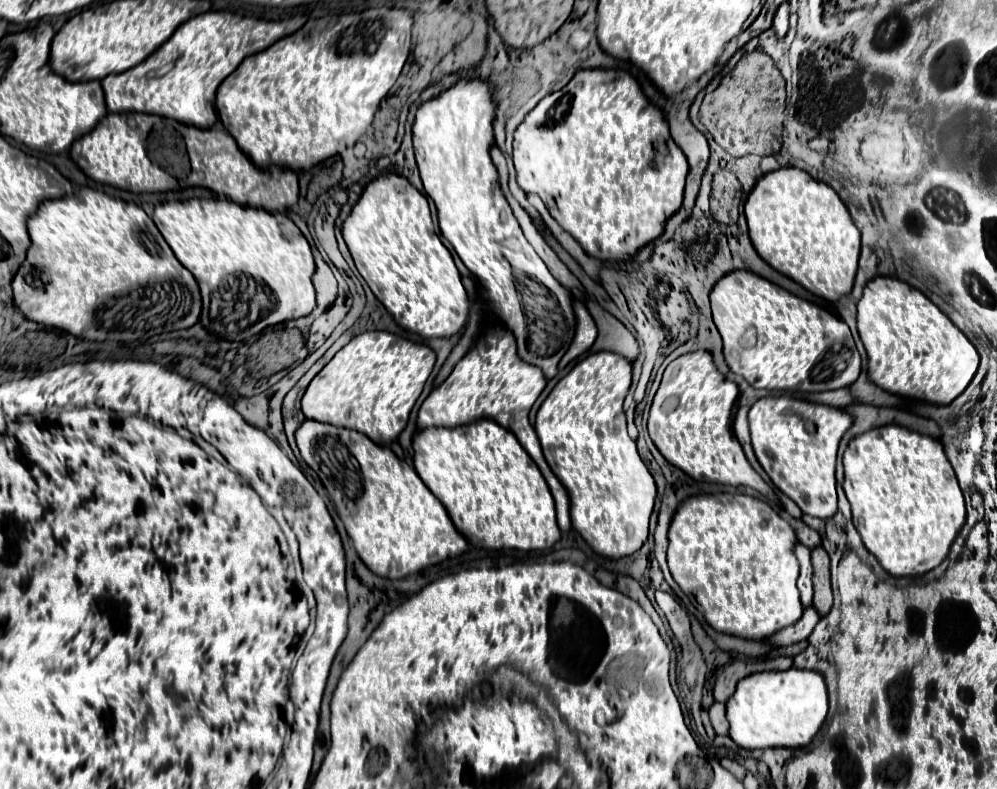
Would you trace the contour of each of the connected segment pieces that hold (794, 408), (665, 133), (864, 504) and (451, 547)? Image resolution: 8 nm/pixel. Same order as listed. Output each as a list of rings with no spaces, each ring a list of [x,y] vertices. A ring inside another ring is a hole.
[[[786,396],[760,398],[748,412],[750,438],[760,466],[778,490],[792,498],[804,514],[816,518],[830,518],[838,510],[834,478],[836,452],[844,432],[852,424],[854,418],[842,408]]]
[[[580,70],[566,88],[538,104],[554,104],[554,124],[548,126],[550,110],[532,110],[516,128],[512,156],[518,186],[524,192],[538,194],[552,218],[576,238],[588,256],[606,262],[632,260],[642,246],[662,234],[666,220],[682,204],[688,162],[674,144],[664,114],[648,102],[638,82],[622,70]],[[536,120],[542,120],[542,126]]]
[[[888,424],[888,426],[880,426],[880,428],[874,428],[870,432],[864,432],[860,436],[856,436],[846,452],[844,452],[844,492],[846,492],[846,498],[850,500],[852,504],[852,518],[854,518],[854,526],[858,530],[858,534],[862,536],[862,542],[864,546],[868,548],[868,552],[872,552],[876,556],[876,560],[882,564],[882,568],[886,572],[890,572],[892,576],[920,576],[920,574],[926,574],[930,572],[932,568],[936,568],[950,552],[950,546],[954,542],[954,538],[958,536],[960,528],[964,526],[966,522],[966,508],[964,508],[964,496],[962,496],[962,490],[958,486],[958,480],[956,480],[956,474],[944,454],[944,448],[938,440],[930,438],[930,436],[924,436],[924,434],[918,434],[918,432],[912,432],[904,426],[898,426],[898,424]]]
[[[304,420],[294,436],[300,448],[300,456],[304,458],[308,468],[312,468],[320,476],[320,482],[324,484],[340,520],[344,522],[344,528],[352,538],[360,560],[376,576],[390,580],[406,578],[408,574],[416,574],[446,558],[460,556],[466,550],[466,538],[456,532],[440,500],[432,496],[432,492],[424,486],[413,466],[400,459],[390,448],[374,444],[368,436],[356,430],[338,428],[314,420]]]

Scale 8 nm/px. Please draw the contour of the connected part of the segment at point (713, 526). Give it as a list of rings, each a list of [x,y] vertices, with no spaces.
[[[702,494],[692,496],[676,510],[668,530],[668,566],[682,592],[694,600],[704,620],[722,634],[748,640],[764,640],[774,632],[798,622],[802,602],[796,588],[798,560],[792,552],[796,534],[764,500],[744,494]]]

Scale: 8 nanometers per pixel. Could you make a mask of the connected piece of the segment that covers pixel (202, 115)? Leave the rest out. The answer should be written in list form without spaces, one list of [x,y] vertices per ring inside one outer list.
[[[206,12],[190,18],[178,26],[174,36],[158,52],[152,52],[142,64],[130,68],[130,72],[106,76],[102,88],[106,92],[106,104],[110,112],[146,112],[182,120],[182,124],[194,124],[198,128],[212,128],[218,120],[214,112],[214,94],[220,82],[234,72],[234,68],[256,52],[262,52],[280,38],[294,34],[306,24],[306,16],[294,16],[288,20],[256,20],[238,18],[224,12]]]

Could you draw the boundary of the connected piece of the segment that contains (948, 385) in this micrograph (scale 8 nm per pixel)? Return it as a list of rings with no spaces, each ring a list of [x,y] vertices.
[[[878,276],[866,284],[864,296],[858,302],[858,332],[868,352],[868,374],[872,382],[898,396],[946,406],[966,390],[980,364],[974,344],[950,322],[950,318],[920,290],[896,278]]]

